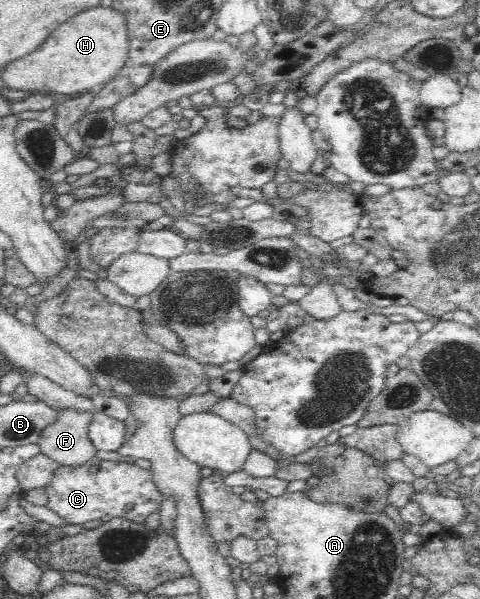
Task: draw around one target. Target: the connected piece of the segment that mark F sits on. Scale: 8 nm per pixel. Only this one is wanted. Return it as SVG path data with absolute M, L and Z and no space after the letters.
M56 409L56 421L43 429L38 447L61 466L75 467L94 458L95 447L88 437L94 411Z

